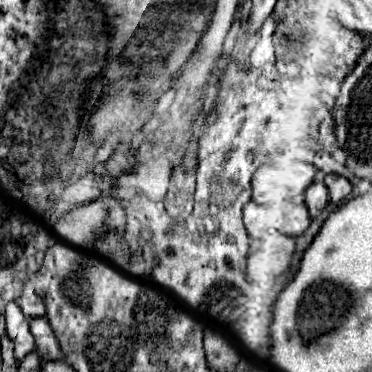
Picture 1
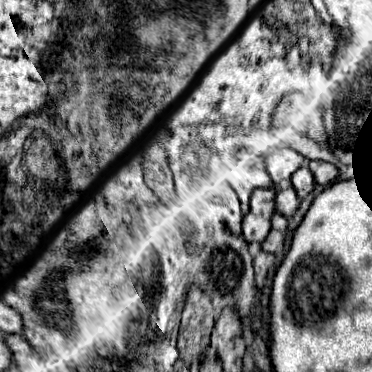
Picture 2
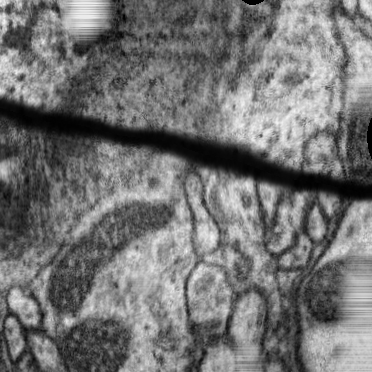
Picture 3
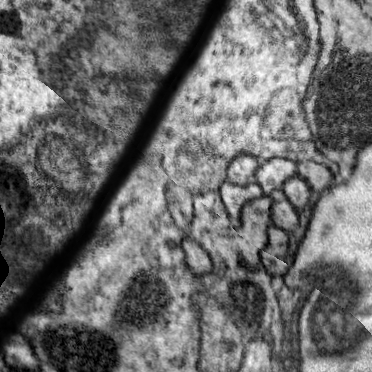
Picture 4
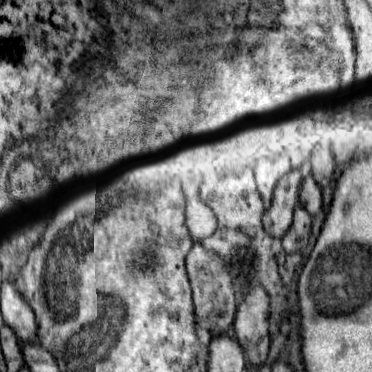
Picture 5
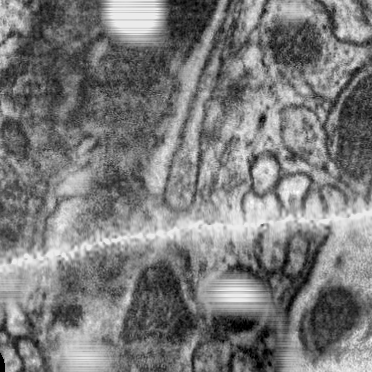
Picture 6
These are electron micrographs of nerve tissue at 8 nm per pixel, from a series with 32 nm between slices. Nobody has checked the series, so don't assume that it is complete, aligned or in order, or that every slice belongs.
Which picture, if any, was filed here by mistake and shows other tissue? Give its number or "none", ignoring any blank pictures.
none

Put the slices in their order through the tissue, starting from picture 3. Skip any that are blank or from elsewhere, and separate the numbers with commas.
3, 5, 4, 2, 1, 6

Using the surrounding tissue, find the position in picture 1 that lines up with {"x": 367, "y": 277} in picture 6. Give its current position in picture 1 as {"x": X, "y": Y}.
{"x": 354, "y": 271}

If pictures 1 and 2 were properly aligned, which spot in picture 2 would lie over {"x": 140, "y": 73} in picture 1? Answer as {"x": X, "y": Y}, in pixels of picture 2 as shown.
{"x": 133, "y": 65}

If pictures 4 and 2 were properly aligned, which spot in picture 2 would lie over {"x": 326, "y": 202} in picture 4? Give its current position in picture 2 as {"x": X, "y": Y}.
{"x": 328, "y": 195}

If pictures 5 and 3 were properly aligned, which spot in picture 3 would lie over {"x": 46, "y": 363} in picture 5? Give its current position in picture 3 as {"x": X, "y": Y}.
{"x": 46, "y": 350}

